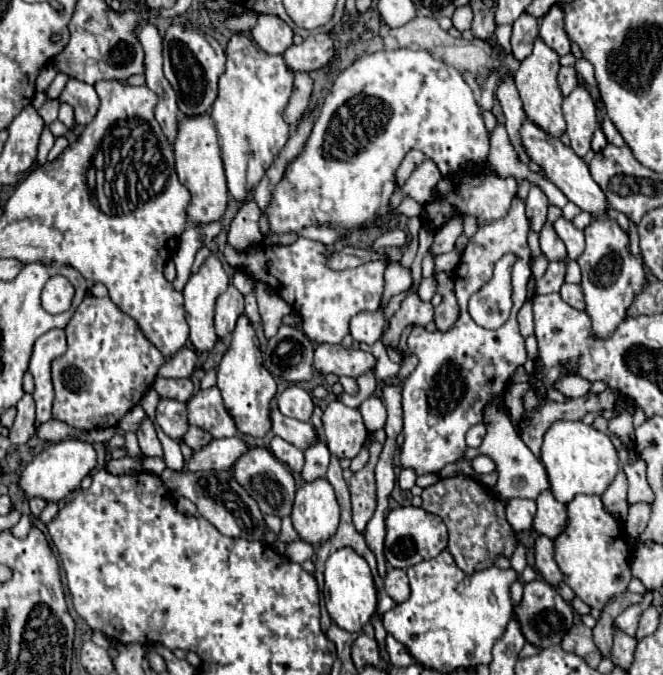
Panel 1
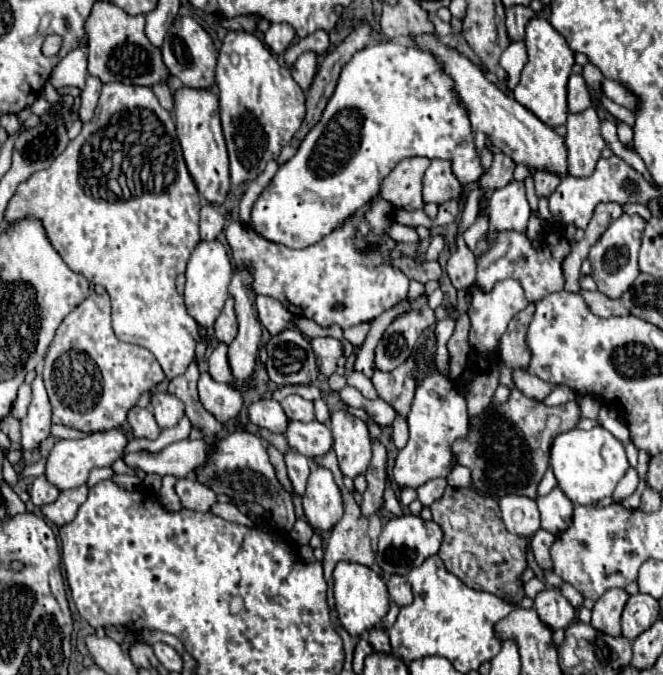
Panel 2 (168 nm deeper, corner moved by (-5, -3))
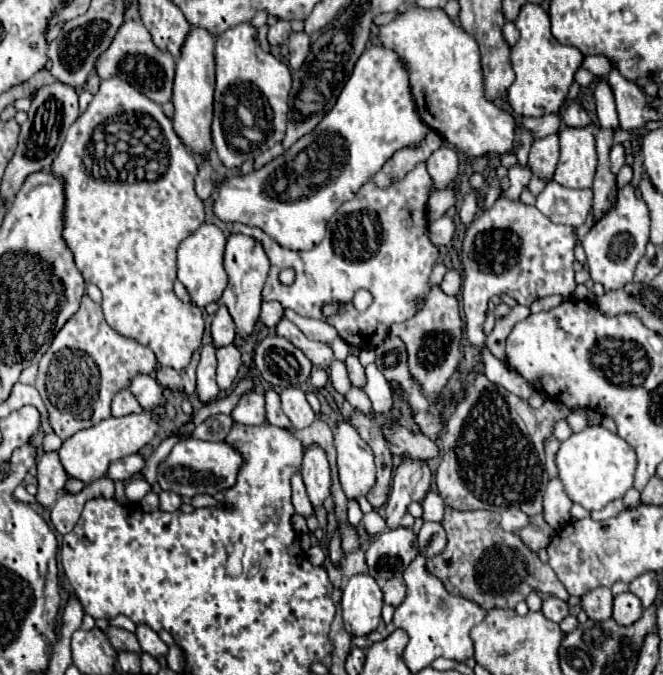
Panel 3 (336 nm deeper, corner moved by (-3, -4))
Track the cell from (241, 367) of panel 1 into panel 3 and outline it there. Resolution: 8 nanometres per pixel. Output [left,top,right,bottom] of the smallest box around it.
[222,234,270,338]

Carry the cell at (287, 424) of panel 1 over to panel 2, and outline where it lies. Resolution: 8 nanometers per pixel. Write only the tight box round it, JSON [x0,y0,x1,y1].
[248,399,288,433]

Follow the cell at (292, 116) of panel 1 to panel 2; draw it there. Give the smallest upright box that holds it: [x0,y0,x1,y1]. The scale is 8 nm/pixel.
[292,51,316,91]

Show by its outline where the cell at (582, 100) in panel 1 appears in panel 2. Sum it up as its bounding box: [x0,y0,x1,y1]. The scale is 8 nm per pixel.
[564,107,604,177]

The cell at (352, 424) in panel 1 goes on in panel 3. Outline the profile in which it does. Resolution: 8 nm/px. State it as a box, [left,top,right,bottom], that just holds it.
[334,420,374,498]

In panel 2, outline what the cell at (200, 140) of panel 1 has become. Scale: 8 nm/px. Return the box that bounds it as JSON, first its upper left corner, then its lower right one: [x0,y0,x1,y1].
[174,87,230,205]

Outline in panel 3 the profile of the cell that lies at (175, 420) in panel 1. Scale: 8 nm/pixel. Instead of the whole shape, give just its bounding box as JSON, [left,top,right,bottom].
[130,376,166,412]

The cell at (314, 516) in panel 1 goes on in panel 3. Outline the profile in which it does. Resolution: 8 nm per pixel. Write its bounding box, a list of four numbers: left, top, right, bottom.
[300,446,332,508]

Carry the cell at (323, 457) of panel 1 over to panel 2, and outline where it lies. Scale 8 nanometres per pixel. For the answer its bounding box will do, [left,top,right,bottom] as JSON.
[286,421,332,457]

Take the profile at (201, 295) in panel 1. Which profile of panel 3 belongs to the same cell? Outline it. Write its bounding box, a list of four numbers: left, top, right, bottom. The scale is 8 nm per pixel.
[178,224,228,308]

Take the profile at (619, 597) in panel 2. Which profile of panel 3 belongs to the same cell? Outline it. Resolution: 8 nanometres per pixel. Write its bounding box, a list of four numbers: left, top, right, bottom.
[582,588,614,620]

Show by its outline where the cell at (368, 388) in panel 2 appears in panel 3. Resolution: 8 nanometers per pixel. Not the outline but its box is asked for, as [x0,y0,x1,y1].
[344,354,366,388]

